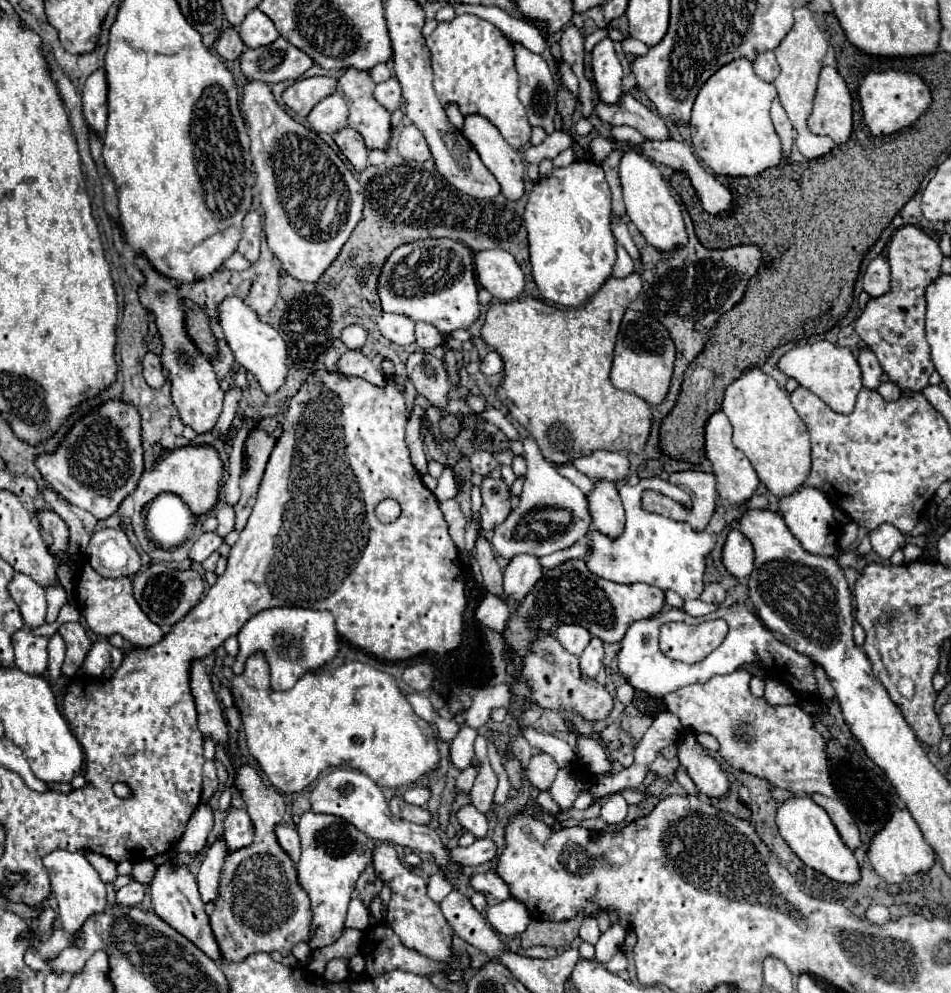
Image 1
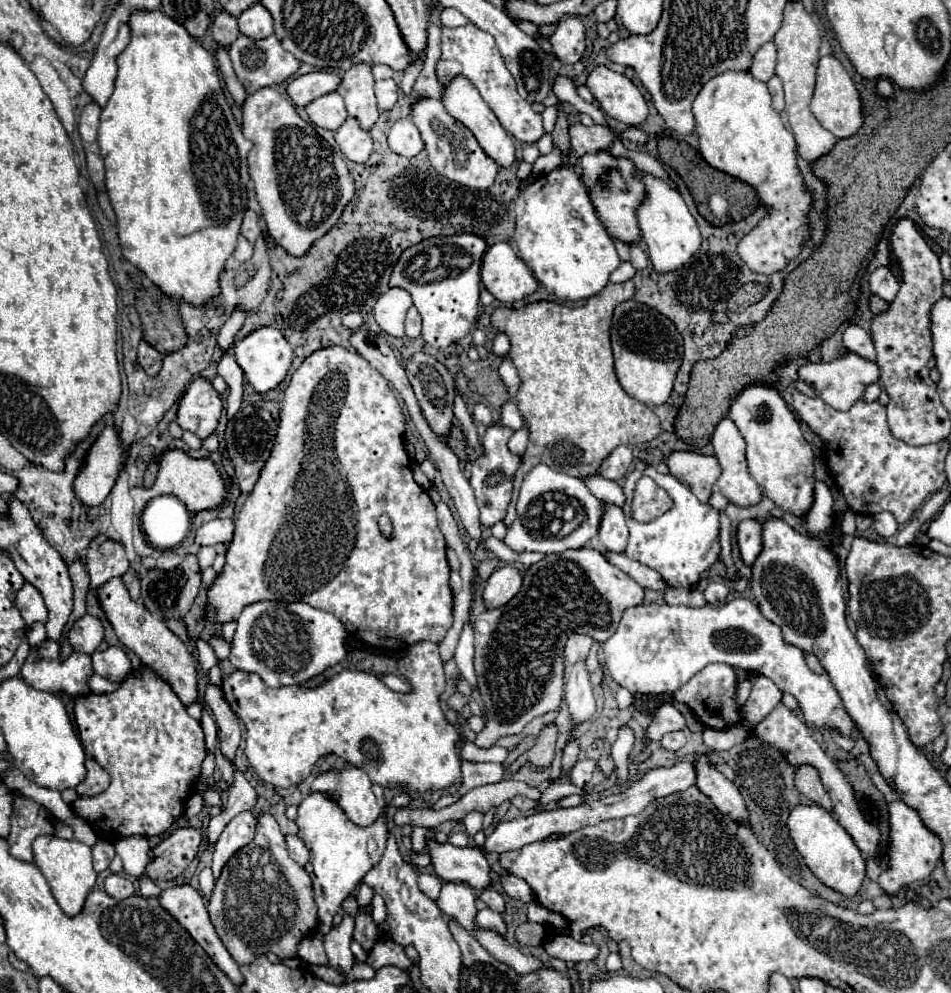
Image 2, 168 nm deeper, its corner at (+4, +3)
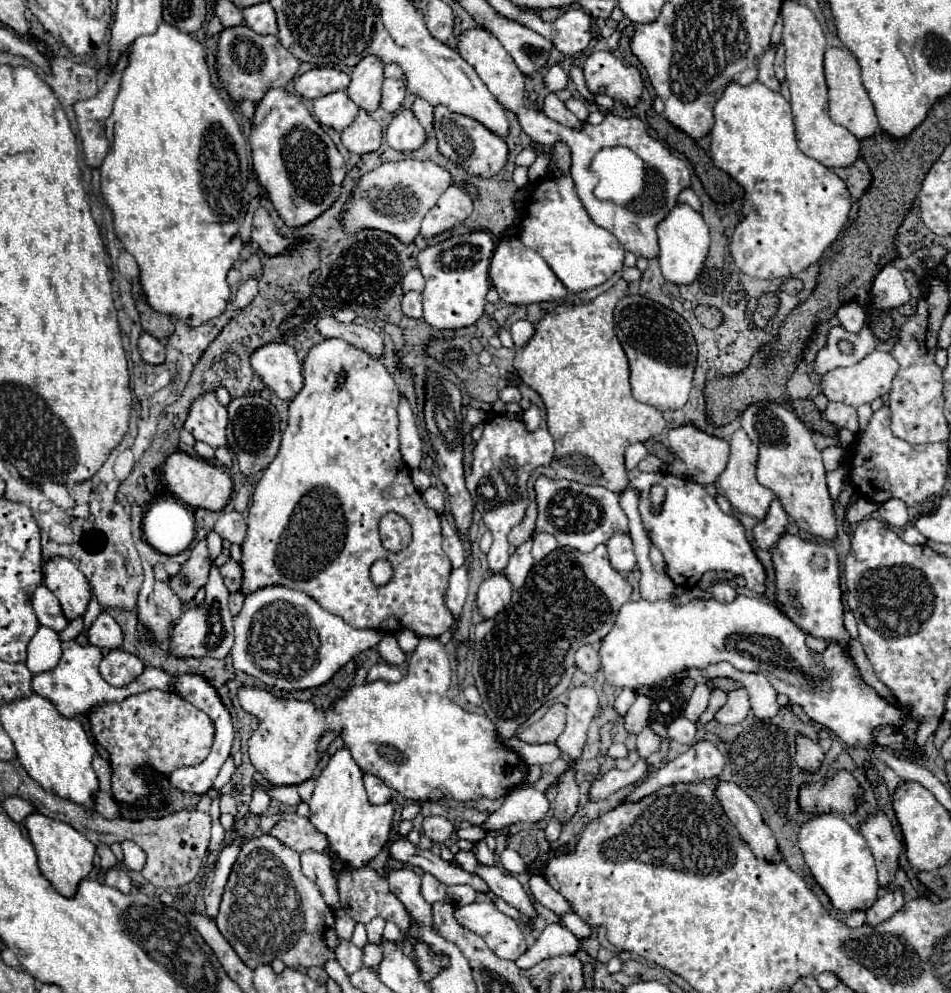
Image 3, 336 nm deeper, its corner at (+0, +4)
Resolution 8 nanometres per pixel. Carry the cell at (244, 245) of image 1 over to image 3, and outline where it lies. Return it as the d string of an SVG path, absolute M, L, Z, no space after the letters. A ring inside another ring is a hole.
M259 206L253 216L251 238L253 238L253 242L259 244L259 250L265 256L279 256L279 254L287 252L289 246L299 244L299 238L287 238L277 232L275 220L271 218L271 214L263 206Z

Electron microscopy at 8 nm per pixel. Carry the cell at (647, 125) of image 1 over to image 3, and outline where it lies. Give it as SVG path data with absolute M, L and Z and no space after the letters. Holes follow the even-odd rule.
M593 52L583 66L591 94L607 94L617 102L635 106L641 98L643 80L635 66L623 64L611 52Z

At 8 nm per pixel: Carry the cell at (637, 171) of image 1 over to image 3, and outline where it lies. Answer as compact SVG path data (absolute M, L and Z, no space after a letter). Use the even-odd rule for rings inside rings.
M681 204L673 208L673 212L657 226L659 236L659 266L663 272L663 278L673 284L693 284L697 276L701 274L701 268L705 266L707 252L709 252L709 228L699 212L695 212L691 206Z

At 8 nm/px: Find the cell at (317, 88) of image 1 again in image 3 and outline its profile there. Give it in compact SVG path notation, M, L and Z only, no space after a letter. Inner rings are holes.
M313 68L313 70L305 72L303 76L295 78L295 90L303 98L315 100L315 98L321 98L325 94L331 94L331 92L337 92L337 90L345 90L349 86L349 80L351 78L341 70L335 70L335 68Z

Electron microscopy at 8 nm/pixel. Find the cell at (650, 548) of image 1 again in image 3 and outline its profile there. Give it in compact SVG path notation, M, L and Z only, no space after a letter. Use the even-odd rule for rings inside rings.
M639 468L629 470L629 484L641 490L639 512L643 516L645 530L651 534L651 540L663 552L667 576L677 586L691 588L701 580L705 572L727 570L727 572L733 572L735 576L743 576L751 592L757 592L757 594L765 592L767 574L745 536L743 524L739 522L737 516L725 514L717 506L715 498L709 496L701 484L689 478L679 478L669 472L647 474L647 472L641 472ZM653 484L661 484L665 488L665 500L659 514L651 512L649 492Z

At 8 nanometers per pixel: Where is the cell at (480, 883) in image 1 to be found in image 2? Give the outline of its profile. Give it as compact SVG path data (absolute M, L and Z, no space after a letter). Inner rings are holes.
M501 875L501 885L503 885L503 891L513 897L513 899L521 899L523 903L531 903L533 901L533 891L529 889L529 885L515 877L515 875Z

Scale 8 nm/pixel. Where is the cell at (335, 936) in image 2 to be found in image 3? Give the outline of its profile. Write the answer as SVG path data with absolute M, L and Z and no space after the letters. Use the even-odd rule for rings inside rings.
M341 940L341 944L335 950L335 956L347 974L353 974L363 966L363 950L347 940Z

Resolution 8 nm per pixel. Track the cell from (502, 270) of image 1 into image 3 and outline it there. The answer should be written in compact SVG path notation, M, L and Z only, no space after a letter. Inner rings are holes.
M505 238L499 242L493 258L491 258L491 268L489 276L493 286L497 288L501 300L507 304L515 306L529 306L535 302L555 302L567 296L567 288L563 282L555 276L555 272L549 268L549 264L531 248L525 248L519 238Z

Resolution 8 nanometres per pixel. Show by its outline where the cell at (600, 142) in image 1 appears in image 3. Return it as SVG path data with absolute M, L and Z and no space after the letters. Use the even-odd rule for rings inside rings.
M551 92L551 94L547 94L545 96L545 102L543 102L543 108L541 108L549 118L553 118L553 120L557 120L557 122L561 122L561 124L565 124L565 126L575 126L575 128L579 128L581 126L581 120L573 114L573 112L569 112L567 108L565 108L565 104Z

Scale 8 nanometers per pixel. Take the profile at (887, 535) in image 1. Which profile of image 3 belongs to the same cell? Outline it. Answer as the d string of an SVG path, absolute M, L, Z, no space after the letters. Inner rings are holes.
M887 500L885 504L879 506L879 518L885 520L889 526L893 528L903 528L907 522L909 522L909 512L907 512L907 506L903 500Z

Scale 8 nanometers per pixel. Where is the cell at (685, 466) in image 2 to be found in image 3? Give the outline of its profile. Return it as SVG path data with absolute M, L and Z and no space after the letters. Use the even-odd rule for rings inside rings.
M683 424L669 430L669 448L687 464L687 476L701 486L713 484L729 460L729 442Z

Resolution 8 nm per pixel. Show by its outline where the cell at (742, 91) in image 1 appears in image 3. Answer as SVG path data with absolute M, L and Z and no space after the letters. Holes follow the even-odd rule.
M733 82L717 100L711 160L745 190L741 220L729 248L735 266L751 278L773 280L799 274L821 258L849 220L847 184L797 148L789 102L761 82L749 86Z

